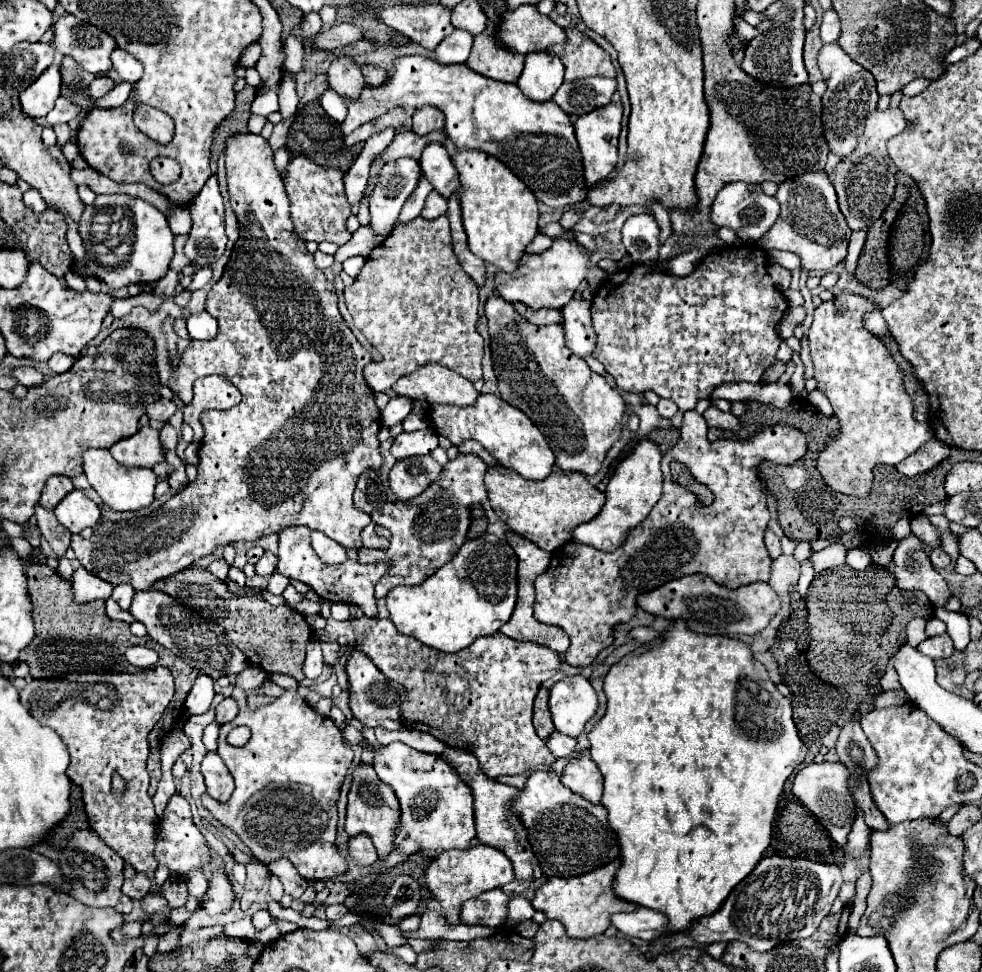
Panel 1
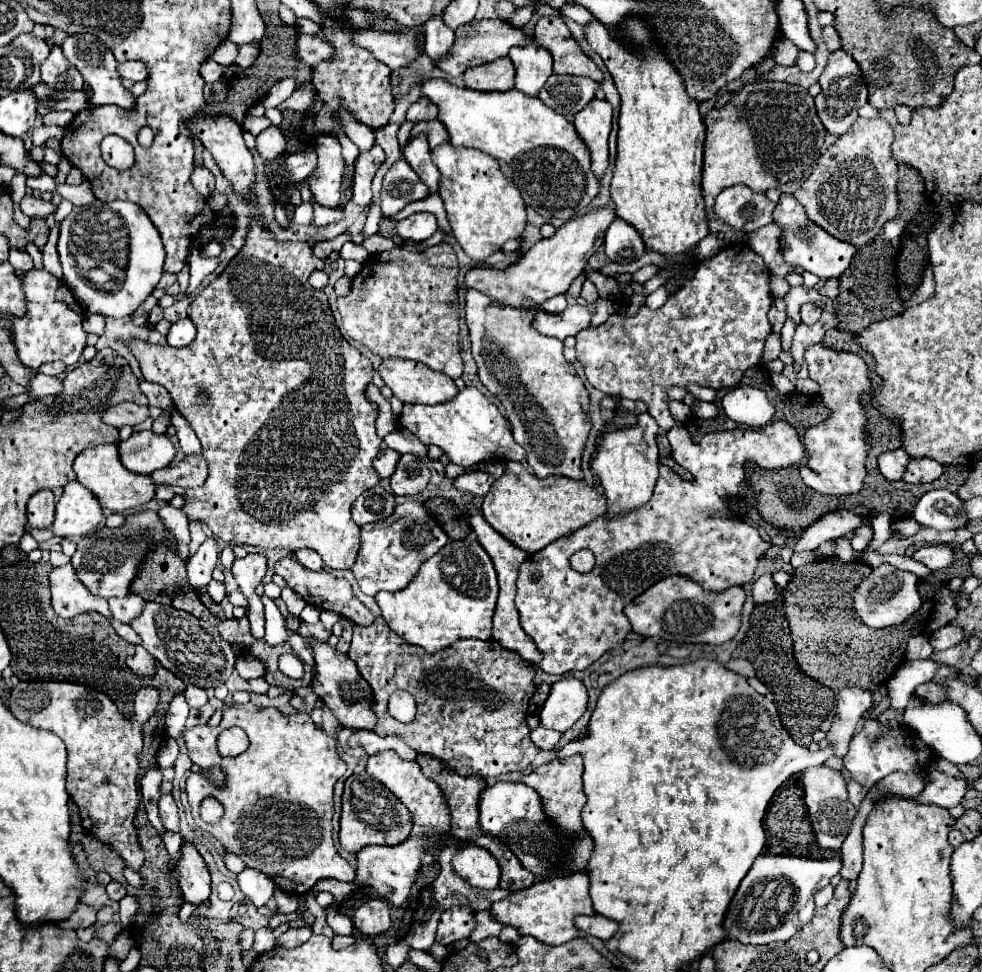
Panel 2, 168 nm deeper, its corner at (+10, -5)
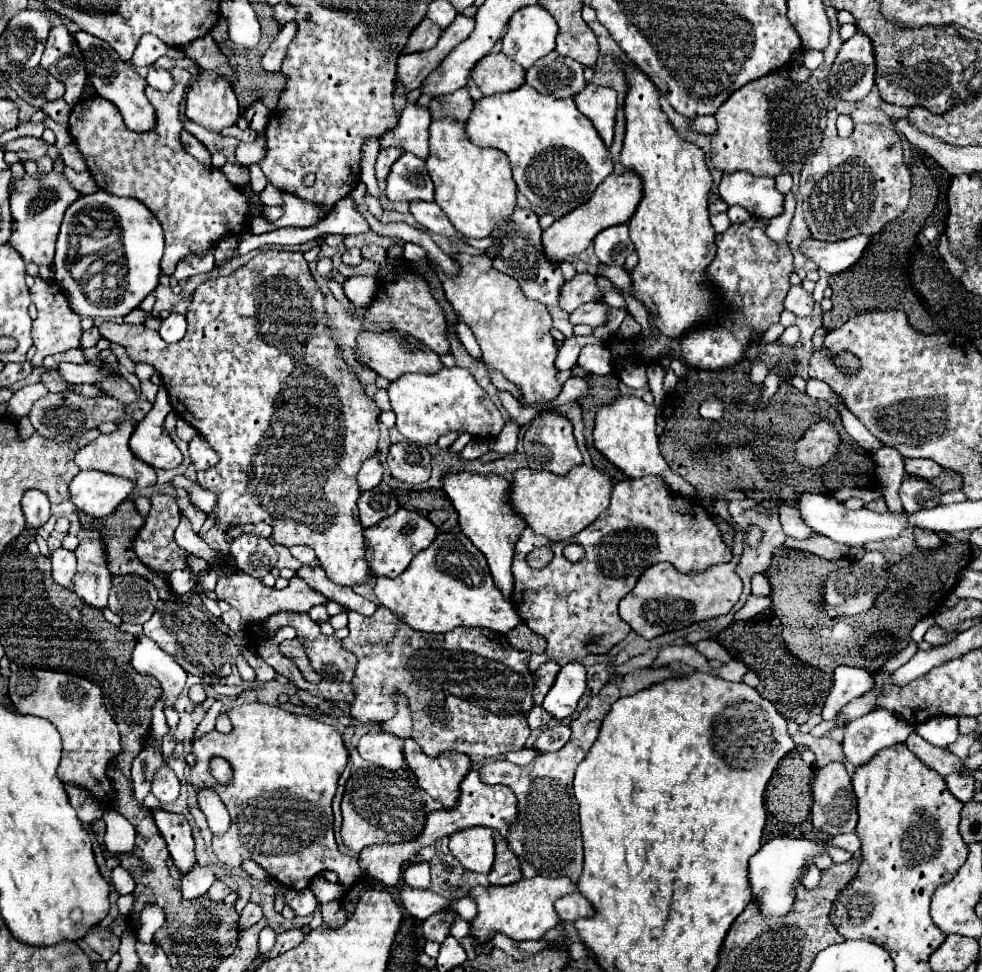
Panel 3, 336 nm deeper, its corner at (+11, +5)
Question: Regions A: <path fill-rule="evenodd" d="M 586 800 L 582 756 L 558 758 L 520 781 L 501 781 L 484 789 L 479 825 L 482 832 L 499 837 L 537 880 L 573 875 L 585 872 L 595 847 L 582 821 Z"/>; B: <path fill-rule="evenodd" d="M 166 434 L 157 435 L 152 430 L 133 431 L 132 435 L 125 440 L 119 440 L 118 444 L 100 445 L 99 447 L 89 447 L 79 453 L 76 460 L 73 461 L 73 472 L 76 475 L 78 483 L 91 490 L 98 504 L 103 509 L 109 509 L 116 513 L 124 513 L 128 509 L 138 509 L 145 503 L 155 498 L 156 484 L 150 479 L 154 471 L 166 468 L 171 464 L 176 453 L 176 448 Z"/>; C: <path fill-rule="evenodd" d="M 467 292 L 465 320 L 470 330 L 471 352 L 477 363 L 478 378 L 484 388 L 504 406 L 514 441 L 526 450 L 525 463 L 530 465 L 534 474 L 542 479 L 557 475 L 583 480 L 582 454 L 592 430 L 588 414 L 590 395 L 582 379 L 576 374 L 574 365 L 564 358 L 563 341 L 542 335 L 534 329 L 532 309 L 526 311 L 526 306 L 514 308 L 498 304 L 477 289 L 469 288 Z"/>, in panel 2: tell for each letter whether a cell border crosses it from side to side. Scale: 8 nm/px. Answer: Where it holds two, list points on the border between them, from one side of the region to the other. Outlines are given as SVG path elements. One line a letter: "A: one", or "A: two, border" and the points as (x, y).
A: two, border (520, 782), (532, 787), (538, 793), (545, 812), (562, 829), (569, 834), (585, 830)
B: two, border (117, 444), (119, 460), (132, 472), (148, 476)
C: one

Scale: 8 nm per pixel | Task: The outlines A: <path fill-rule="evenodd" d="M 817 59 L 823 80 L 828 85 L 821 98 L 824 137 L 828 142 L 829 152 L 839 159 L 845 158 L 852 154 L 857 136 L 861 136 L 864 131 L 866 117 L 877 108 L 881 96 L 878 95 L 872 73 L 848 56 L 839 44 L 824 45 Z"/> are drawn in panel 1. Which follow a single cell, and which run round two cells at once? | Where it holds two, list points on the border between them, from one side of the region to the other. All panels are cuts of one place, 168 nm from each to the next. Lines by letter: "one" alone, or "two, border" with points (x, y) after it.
A: one

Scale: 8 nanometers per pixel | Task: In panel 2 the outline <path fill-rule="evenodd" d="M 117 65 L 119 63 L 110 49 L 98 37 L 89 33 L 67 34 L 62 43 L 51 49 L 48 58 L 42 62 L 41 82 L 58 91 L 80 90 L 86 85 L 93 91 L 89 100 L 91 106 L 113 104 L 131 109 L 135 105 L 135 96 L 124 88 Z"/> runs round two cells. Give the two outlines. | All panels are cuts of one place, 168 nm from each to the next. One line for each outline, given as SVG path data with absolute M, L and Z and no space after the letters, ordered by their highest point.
M89 33L67 34L59 45L64 57L68 59L84 79L85 85L92 89L93 94L89 100L91 106L119 105L124 109L131 109L135 105L133 92L124 88L123 80L118 74L117 63L110 49L99 41L98 37Z
M55 46L42 62L41 82L58 91L80 90L85 86L84 79L76 67L64 57L62 48Z

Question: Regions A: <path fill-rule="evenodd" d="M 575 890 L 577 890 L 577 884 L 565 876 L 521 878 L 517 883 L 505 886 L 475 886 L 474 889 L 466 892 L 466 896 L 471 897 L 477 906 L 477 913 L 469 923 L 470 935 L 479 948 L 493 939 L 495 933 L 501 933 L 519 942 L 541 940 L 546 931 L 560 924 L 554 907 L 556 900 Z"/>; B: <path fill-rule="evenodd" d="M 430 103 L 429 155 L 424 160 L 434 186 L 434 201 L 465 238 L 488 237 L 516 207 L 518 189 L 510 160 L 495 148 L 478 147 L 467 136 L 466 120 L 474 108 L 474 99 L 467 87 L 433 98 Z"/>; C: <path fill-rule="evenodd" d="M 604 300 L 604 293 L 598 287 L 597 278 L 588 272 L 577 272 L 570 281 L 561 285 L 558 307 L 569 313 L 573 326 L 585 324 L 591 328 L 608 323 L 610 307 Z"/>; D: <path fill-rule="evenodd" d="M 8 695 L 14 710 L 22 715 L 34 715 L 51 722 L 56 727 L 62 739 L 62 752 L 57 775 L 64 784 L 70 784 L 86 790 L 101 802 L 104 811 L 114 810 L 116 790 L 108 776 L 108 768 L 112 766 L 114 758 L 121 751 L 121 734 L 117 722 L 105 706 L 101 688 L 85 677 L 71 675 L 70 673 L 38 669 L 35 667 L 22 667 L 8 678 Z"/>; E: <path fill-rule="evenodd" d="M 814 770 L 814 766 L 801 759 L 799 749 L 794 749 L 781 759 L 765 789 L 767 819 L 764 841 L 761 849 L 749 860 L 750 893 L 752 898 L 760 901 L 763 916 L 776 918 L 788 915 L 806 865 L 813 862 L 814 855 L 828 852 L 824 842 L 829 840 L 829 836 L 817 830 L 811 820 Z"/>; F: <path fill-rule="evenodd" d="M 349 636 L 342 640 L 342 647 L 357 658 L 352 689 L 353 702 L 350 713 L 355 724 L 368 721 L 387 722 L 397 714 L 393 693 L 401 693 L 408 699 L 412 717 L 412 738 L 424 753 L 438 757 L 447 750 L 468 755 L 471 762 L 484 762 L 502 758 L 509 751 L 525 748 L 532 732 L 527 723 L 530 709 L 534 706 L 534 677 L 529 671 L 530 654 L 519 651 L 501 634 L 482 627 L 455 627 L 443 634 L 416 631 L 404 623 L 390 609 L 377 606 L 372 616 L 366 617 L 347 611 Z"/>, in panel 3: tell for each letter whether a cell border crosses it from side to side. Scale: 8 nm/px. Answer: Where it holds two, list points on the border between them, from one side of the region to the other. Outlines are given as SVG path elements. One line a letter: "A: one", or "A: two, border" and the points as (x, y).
A: one
B: two, border (432, 120), (444, 116), (465, 120)
C: two, border (596, 302), (584, 302), (570, 314)
D: one
E: two, border (764, 840), (769, 840), (776, 836), (788, 836), (808, 838), (814, 842), (823, 843)
F: one

